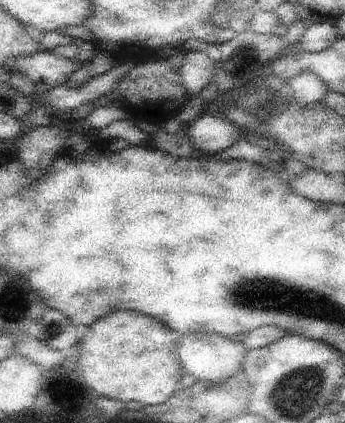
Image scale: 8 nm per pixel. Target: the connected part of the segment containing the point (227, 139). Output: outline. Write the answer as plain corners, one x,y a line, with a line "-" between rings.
199,114
199,118
195,118
195,122
185,128
191,138
193,150
201,150
205,152
205,156
215,156
223,150
229,150
243,134
237,124
209,114

